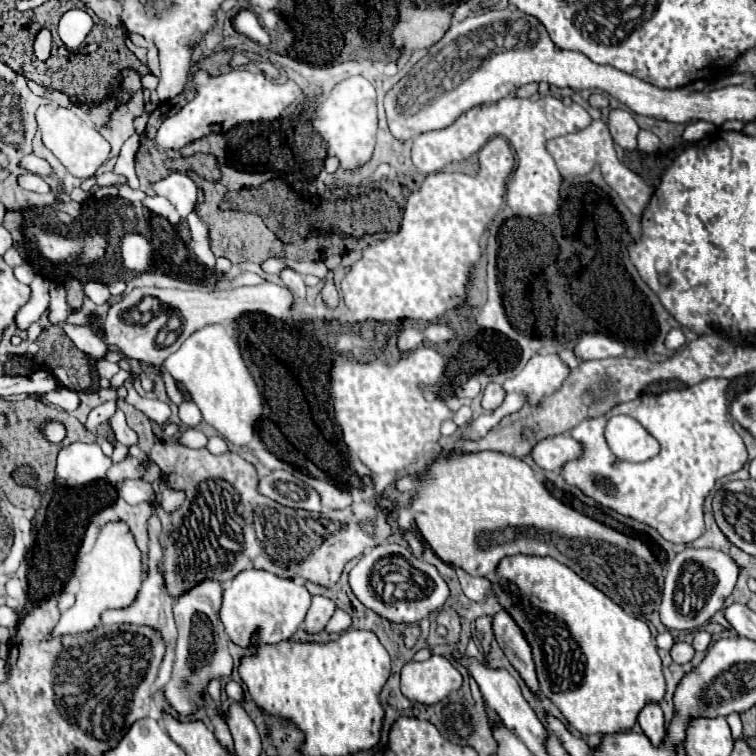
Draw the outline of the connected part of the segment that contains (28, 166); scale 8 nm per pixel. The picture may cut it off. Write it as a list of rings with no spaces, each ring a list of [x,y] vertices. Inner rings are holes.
[[[29,154],[21,160],[21,168],[33,172],[33,174],[39,174],[39,176],[53,176],[53,168],[47,160],[35,156],[35,154]]]

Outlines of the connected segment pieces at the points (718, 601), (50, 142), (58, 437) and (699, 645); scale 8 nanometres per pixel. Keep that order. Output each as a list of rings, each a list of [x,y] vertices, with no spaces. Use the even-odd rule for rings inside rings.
[[[687,548],[679,552],[667,570],[663,602],[659,606],[661,622],[669,630],[679,630],[679,632],[703,626],[713,618],[715,612],[723,608],[723,602],[731,594],[737,576],[739,576],[737,564],[719,550]]]
[[[57,104],[39,106],[37,124],[43,134],[43,144],[47,146],[47,150],[51,150],[51,154],[57,156],[61,164],[77,178],[91,178],[97,172],[97,168],[109,158],[109,142],[95,130],[95,126],[83,122],[71,108],[61,108]]]
[[[49,422],[49,424],[45,424],[43,434],[49,442],[61,442],[65,438],[65,428],[59,422]]]
[[[699,630],[699,632],[695,634],[695,638],[693,638],[693,648],[695,648],[697,652],[705,652],[705,650],[709,648],[709,642],[711,642],[711,634],[707,634],[705,630]]]

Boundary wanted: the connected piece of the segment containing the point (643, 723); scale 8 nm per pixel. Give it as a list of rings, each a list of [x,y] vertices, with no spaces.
[[[647,704],[641,714],[639,714],[639,726],[643,730],[643,734],[655,744],[663,744],[665,740],[665,720],[663,720],[663,712],[659,708],[659,704]]]

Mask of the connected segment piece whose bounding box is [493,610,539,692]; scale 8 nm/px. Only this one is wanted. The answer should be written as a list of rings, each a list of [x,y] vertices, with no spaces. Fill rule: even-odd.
[[[501,610],[493,616],[493,632],[497,638],[497,644],[509,658],[509,662],[519,670],[523,680],[533,692],[539,692],[537,684],[537,674],[533,670],[533,656],[531,656],[531,646],[527,644],[527,638],[523,636],[523,630],[507,616],[507,610]]]

